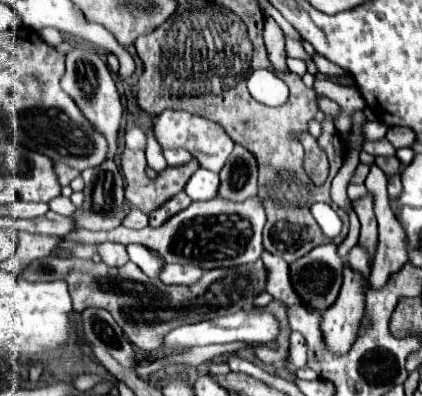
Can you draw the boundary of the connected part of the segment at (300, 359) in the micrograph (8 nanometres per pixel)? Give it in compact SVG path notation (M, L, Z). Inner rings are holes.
M291 333L291 351L289 351L289 373L295 373L299 367L307 365L307 343L303 339L303 335L299 333Z

